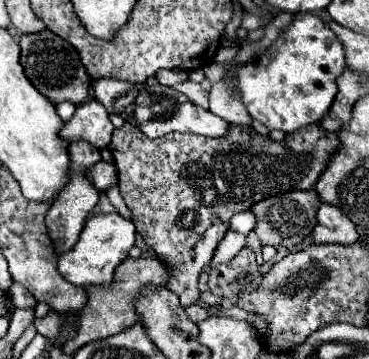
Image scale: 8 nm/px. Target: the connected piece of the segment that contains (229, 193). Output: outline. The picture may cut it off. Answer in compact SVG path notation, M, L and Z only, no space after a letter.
M125 123L113 131L113 139L107 149L113 155L117 183L121 197L131 211L133 225L145 243L157 253L157 257L163 257L163 261L169 265L171 281L167 283L167 289L179 297L181 307L189 307L199 299L199 273L211 261L221 237L229 227L229 219L235 213L263 201L265 197L273 197L273 193L313 189L319 175L325 171L329 157L341 149L341 141L337 139L337 133L329 133L321 125L309 125L307 129L299 129L299 133L287 135L281 145L269 137L251 137L237 125L231 125L229 133L219 139L201 137L195 133L169 133L159 139L149 139L135 125Z

